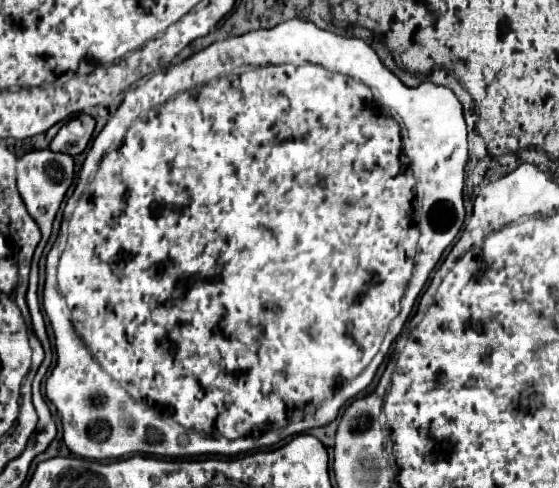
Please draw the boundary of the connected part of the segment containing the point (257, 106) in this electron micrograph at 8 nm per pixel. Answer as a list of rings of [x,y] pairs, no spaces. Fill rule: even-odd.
[[[292,18],[268,30],[254,30],[244,36],[232,36],[222,42],[214,42],[202,52],[196,52],[188,60],[154,74],[150,80],[130,90],[116,114],[94,140],[82,170],[77,172],[74,192],[66,200],[72,203],[64,210],[58,237],[46,260],[46,284],[42,302],[56,336],[58,352],[56,366],[46,380],[46,396],[56,406],[62,418],[64,442],[70,452],[90,460],[126,458],[130,454],[172,458],[200,454],[238,454],[242,450],[278,444],[292,434],[300,434],[304,430],[332,422],[338,416],[340,408],[344,408],[350,398],[358,396],[372,382],[378,366],[388,355],[392,342],[399,336],[406,318],[410,316],[414,302],[422,286],[426,284],[432,268],[440,260],[446,246],[452,244],[452,240],[460,232],[464,222],[462,188],[466,162],[466,122],[462,116],[462,104],[458,102],[452,90],[436,86],[432,82],[422,82],[416,88],[408,88],[380,62],[378,54],[364,40],[336,36],[300,18]],[[372,94],[390,110],[390,114],[398,122],[390,114],[382,112],[382,108],[374,102]],[[328,372],[330,376],[332,372],[338,374],[338,380],[324,380],[322,374],[328,376]]]

